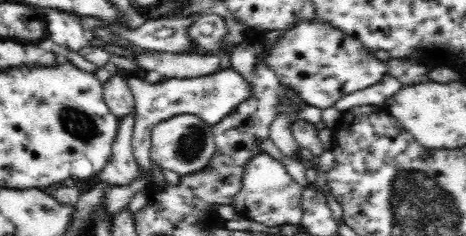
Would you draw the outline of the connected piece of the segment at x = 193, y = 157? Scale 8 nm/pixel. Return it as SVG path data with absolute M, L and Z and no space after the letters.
M194 114L173 115L160 121L152 129L150 143L153 164L162 170L170 169L180 176L206 169L216 151L213 126Z

